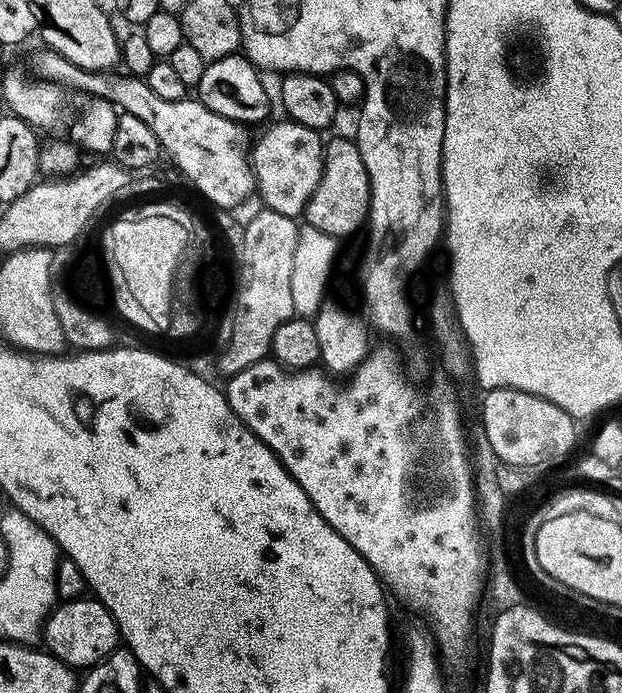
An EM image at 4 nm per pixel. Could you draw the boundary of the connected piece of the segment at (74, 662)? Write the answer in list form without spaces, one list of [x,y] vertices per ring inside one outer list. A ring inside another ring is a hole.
[[[95,598],[57,603],[44,624],[42,640],[43,643],[48,643],[45,644],[47,651],[73,670],[87,670],[102,663],[121,643],[115,618],[110,614],[110,610],[106,610],[106,606]]]

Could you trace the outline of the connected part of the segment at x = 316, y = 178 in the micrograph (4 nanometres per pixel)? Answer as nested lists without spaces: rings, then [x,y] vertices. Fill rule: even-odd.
[[[280,118],[277,124],[271,124],[257,138],[252,150],[250,148],[255,191],[264,199],[264,208],[296,218],[303,213],[304,205],[320,181],[324,169],[325,141],[320,140],[321,133],[317,129],[307,128],[287,118]]]

